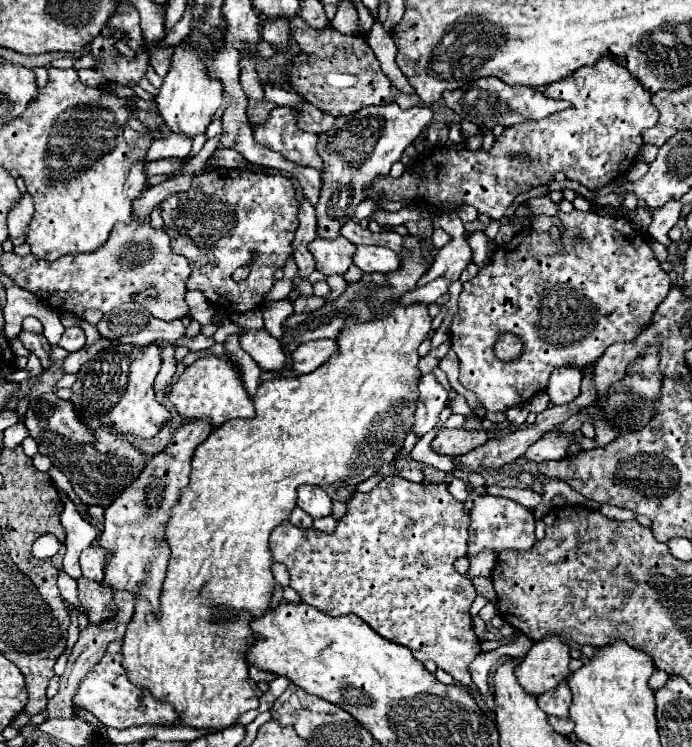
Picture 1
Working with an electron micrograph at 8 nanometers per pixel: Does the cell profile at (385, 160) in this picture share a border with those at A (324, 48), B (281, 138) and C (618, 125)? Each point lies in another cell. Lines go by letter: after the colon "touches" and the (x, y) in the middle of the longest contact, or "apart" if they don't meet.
A: touches (379, 105)
B: touches (318, 154)
C: touches (373, 181)

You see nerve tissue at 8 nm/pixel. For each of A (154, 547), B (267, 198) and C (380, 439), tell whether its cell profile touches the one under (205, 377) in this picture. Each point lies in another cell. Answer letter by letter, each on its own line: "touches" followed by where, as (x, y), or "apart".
A: touches (201, 418)
B: apart
C: touches (239, 417)

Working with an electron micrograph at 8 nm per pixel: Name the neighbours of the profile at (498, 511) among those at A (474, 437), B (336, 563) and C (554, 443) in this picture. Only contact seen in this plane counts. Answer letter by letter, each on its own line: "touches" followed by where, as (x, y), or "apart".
A: apart
B: touches (468, 533)
C: apart

